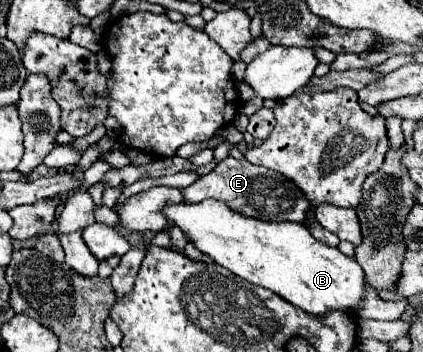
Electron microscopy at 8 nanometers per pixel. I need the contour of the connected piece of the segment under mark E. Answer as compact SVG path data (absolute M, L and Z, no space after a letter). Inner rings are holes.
M233 157L223 159L211 173L199 177L193 185L185 187L183 197L185 197L185 203L199 203L203 199L219 199L219 201L225 201L231 209L255 219L263 219L263 221L303 223L309 211L309 201L305 193L291 179L283 177L281 173L273 169L251 165L247 159L237 161Z

